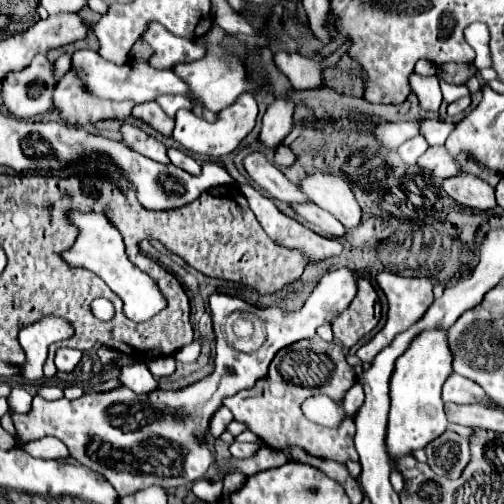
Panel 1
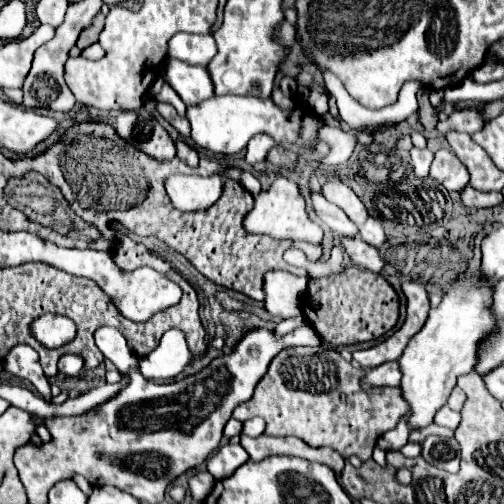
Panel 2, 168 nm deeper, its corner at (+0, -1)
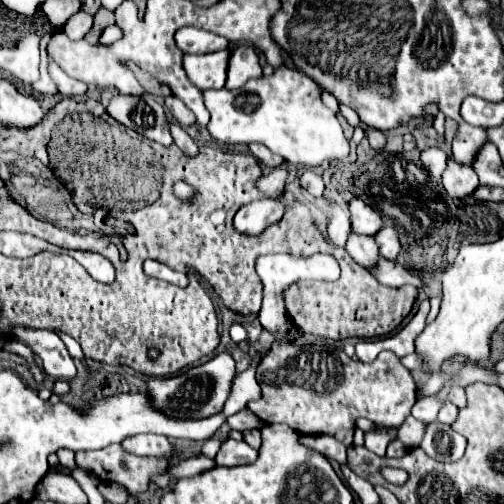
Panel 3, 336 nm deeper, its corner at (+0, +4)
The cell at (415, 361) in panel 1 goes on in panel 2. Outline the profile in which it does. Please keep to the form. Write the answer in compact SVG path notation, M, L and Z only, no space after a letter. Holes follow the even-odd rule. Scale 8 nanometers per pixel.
M476 272L474 276L466 276L464 280L458 280L452 284L452 288L444 294L442 302L438 308L430 310L430 316L424 324L424 328L408 342L402 358L400 358L400 368L404 372L402 376L402 396L410 406L408 412L408 424L410 428L424 428L434 422L434 414L438 408L442 408L456 386L456 378L462 374L470 374L478 362L478 344L492 336L496 330L496 318L492 314L492 292L494 292L494 282L484 278L482 272Z

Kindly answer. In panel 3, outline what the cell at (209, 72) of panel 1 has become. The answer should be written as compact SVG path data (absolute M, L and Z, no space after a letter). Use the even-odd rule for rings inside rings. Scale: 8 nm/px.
M236 45L230 51L228 59L228 77L226 77L226 89L242 87L248 79L262 77L260 57L256 47L252 45Z

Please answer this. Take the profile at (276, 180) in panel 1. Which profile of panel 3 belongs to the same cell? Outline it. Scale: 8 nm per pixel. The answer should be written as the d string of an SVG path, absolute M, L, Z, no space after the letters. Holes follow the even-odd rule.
M350 231L344 249L352 255L352 259L356 259L356 263L360 263L366 269L370 269L376 263L376 259L380 257L372 235L358 235L358 233Z

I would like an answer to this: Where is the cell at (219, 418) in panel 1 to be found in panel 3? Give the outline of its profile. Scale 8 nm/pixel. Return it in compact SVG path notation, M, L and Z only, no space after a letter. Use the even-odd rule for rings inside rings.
M244 409L244 411L238 411L236 415L230 415L226 423L230 425L230 429L236 429L236 431L260 429L260 427L264 425L264 423L262 423L262 421L260 421L256 415L252 415L252 411L248 411L248 409Z

